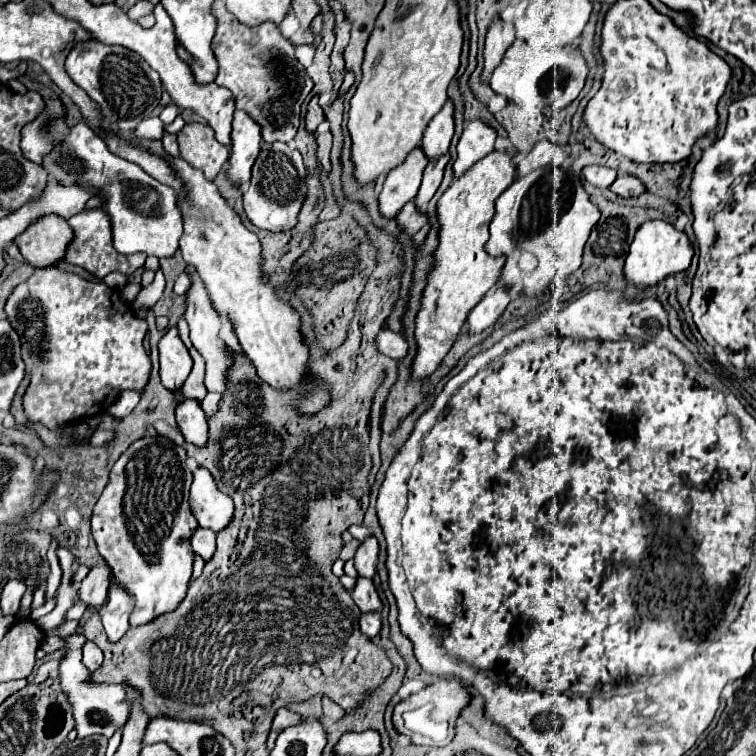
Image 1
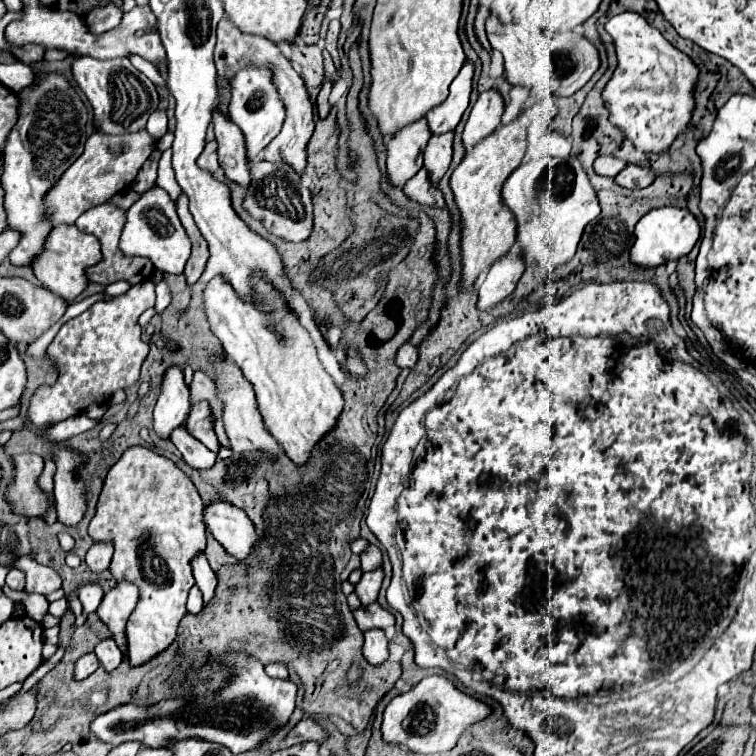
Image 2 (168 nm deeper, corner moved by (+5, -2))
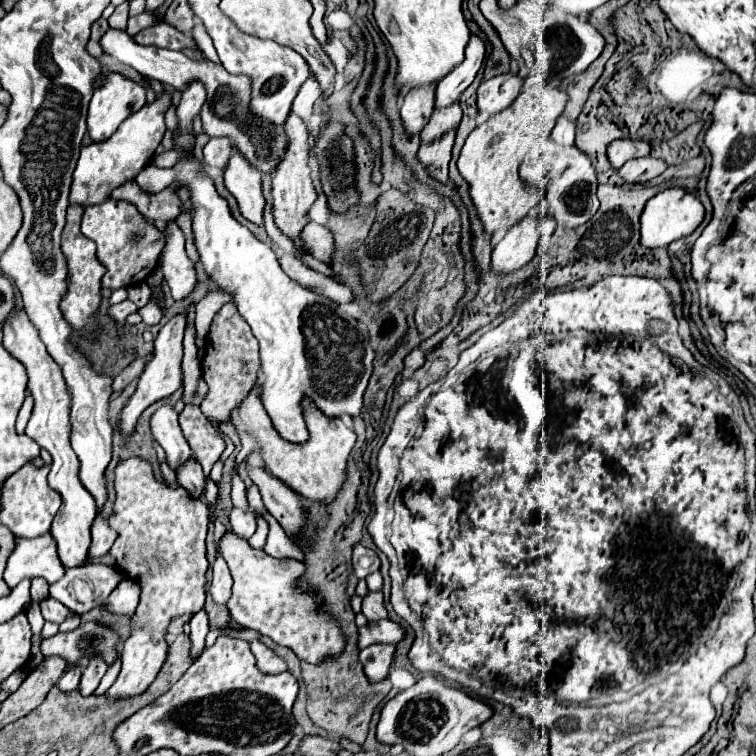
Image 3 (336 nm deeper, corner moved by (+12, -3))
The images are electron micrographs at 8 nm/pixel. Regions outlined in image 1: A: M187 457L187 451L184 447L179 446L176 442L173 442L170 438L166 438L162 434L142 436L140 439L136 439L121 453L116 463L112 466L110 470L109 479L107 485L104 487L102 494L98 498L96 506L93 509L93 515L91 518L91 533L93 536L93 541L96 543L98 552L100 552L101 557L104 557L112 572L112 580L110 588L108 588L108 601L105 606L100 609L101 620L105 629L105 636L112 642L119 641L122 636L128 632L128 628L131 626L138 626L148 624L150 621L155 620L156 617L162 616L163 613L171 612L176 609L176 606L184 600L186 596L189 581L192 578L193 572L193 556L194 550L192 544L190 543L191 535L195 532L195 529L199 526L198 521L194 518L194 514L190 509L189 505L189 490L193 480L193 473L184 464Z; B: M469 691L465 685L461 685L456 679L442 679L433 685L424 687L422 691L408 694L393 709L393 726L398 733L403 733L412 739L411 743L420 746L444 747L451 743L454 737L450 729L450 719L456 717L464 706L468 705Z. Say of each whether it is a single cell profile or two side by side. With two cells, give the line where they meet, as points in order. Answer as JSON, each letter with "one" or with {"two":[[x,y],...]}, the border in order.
{"A":{"two":[[112,578],[114,577],[118,580],[133,598],[132,609],[128,619],[131,625]]},"B":"one"}

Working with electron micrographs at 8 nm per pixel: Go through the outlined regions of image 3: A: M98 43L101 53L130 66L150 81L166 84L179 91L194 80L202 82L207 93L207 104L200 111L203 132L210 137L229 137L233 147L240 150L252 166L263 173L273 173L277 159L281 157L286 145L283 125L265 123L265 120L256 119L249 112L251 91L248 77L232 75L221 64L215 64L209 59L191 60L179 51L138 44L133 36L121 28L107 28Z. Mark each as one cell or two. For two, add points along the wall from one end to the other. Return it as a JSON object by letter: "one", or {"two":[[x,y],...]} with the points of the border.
{"A":"one"}

